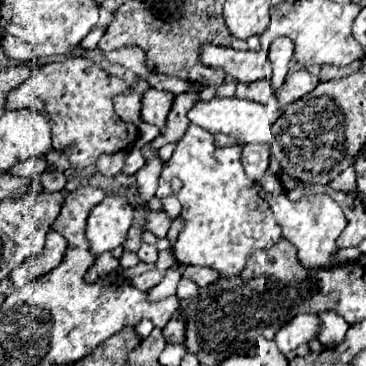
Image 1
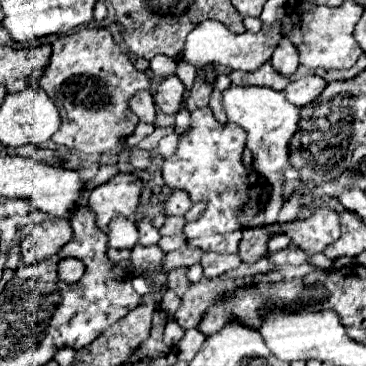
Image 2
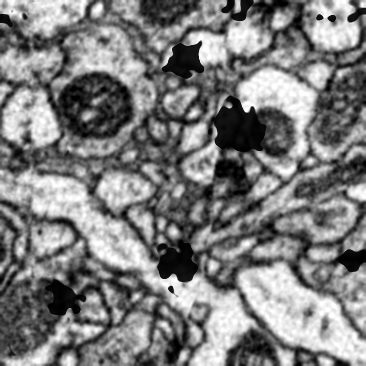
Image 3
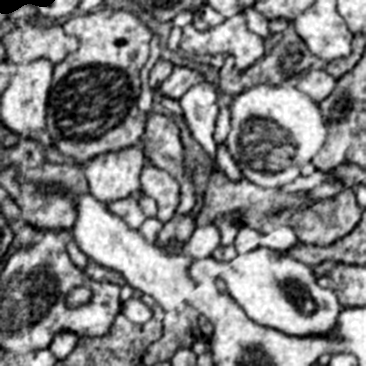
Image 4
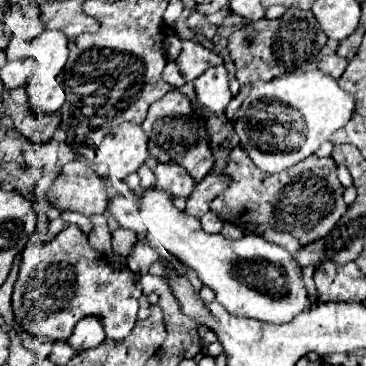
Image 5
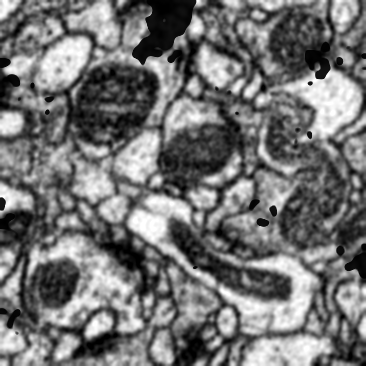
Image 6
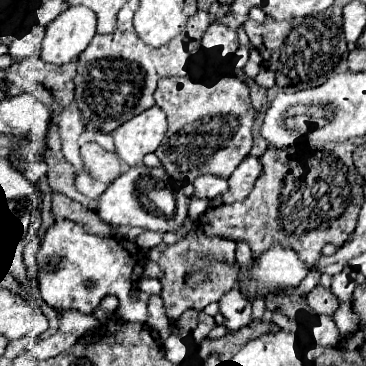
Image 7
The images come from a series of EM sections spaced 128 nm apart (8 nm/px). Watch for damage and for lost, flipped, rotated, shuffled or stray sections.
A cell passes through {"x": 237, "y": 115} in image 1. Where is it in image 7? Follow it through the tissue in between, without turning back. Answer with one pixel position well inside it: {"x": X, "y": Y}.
{"x": 346, "y": 107}

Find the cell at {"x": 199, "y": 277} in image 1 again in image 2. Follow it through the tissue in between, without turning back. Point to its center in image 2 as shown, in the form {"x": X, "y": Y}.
{"x": 215, "y": 265}

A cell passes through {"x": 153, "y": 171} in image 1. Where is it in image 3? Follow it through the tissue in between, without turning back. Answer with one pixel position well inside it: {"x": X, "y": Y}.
{"x": 193, "y": 135}

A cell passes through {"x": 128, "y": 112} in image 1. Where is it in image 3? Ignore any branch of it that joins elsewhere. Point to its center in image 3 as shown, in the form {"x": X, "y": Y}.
{"x": 158, "y": 130}

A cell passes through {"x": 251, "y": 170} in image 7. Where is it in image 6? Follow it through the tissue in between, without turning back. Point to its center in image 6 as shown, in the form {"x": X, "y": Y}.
{"x": 237, "y": 197}

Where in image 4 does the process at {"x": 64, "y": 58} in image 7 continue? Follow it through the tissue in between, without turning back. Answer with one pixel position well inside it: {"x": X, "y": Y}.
{"x": 23, "y": 106}

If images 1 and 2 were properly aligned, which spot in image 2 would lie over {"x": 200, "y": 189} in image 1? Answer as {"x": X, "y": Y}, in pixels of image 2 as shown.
{"x": 200, "y": 179}

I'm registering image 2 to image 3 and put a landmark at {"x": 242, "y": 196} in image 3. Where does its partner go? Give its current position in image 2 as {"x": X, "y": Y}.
{"x": 240, "y": 206}

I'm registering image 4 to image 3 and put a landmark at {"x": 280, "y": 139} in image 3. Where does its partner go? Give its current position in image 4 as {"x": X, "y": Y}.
{"x": 268, "y": 154}

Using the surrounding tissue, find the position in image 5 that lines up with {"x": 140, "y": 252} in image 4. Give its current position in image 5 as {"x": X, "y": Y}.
{"x": 156, "y": 255}

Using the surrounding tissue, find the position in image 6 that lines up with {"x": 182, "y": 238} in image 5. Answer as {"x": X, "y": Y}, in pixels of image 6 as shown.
{"x": 194, "y": 256}

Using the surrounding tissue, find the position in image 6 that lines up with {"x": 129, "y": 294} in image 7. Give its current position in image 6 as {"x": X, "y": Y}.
{"x": 135, "y": 304}

